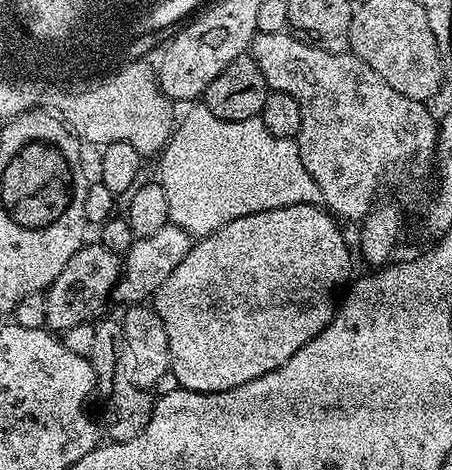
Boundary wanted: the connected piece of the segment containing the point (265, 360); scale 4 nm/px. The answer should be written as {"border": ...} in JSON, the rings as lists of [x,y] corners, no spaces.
{"border":[[[291,205],[270,211],[258,211],[254,215],[234,219],[230,223],[226,223],[226,227],[211,233],[209,237],[199,238],[193,244],[190,255],[186,255],[186,259],[182,259],[182,263],[178,263],[178,267],[174,267],[174,272],[166,278],[166,283],[162,283],[162,287],[158,287],[154,298],[156,313],[162,319],[162,327],[166,327],[166,339],[172,360],[170,373],[173,378],[176,376],[175,384],[179,388],[199,393],[217,393],[233,389],[242,383],[250,383],[250,379],[258,379],[278,367],[282,367],[282,363],[286,363],[286,359],[290,359],[290,355],[294,355],[294,351],[306,347],[306,343],[310,343],[310,339],[319,335],[332,322],[332,316],[336,313],[341,296],[353,276],[352,253],[348,250],[348,241],[339,227],[341,228],[337,218],[323,207]]]}

